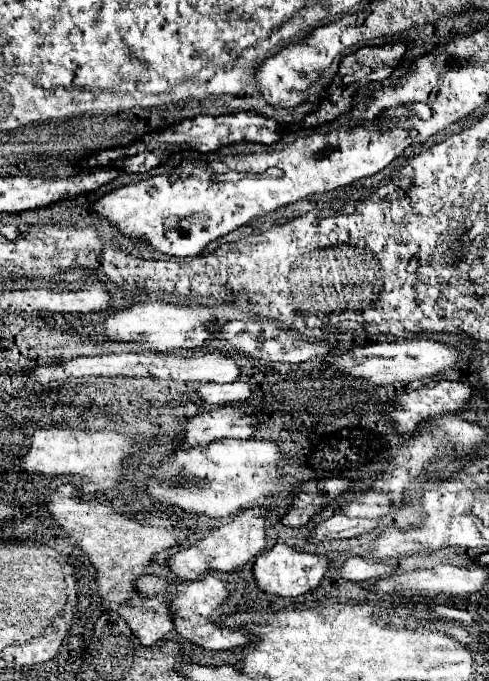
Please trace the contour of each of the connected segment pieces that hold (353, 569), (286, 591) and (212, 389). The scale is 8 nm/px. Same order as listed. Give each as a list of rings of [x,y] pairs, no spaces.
[[[350,557],[344,561],[340,575],[348,581],[370,581],[370,579],[380,577],[384,571],[390,571],[390,567],[380,561],[366,561],[362,557]]]
[[[280,541],[268,553],[262,553],[256,557],[252,571],[254,571],[254,581],[260,591],[268,595],[278,595],[278,597],[298,597],[320,585],[320,581],[326,575],[326,567],[328,567],[328,559],[324,555],[298,553]]]
[[[242,381],[204,383],[196,389],[196,395],[210,405],[226,405],[230,401],[244,401],[246,397],[250,397],[250,385]]]

